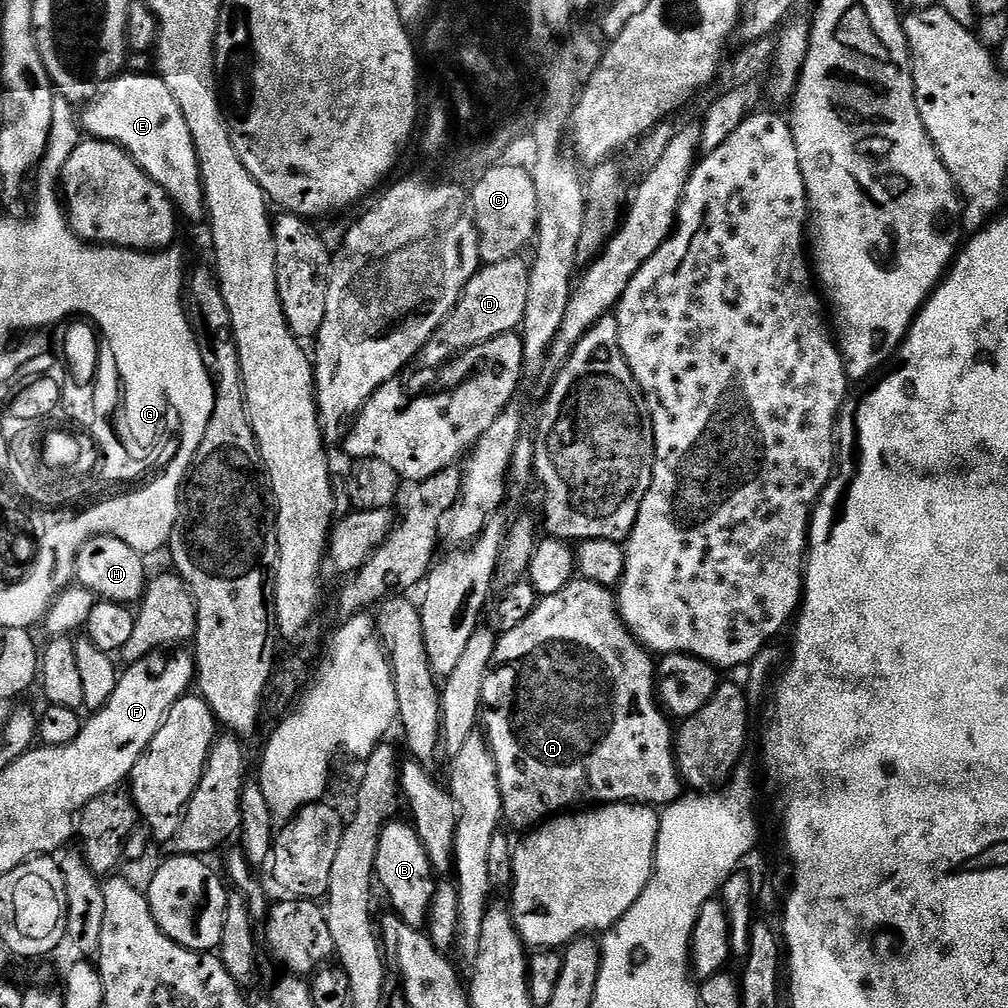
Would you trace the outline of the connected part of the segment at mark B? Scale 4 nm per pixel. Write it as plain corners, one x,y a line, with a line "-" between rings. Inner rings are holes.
396,818
385,824
378,838
375,879
384,887
384,892
388,895
388,900
392,903
391,911
400,919
404,920
412,928
423,929
428,923
428,911
432,909
432,899
436,893
437,877
430,858
426,854
426,846
422,846
422,838
418,838
416,829
411,823
401,821

